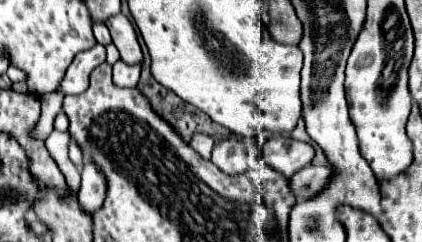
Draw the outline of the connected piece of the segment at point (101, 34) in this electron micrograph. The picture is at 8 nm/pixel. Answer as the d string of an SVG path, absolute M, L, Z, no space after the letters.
M94 22L94 24L92 24L92 32L94 32L96 42L100 42L100 44L104 44L104 46L106 46L108 42L112 42L110 32L108 32L106 24L102 24L102 22Z

